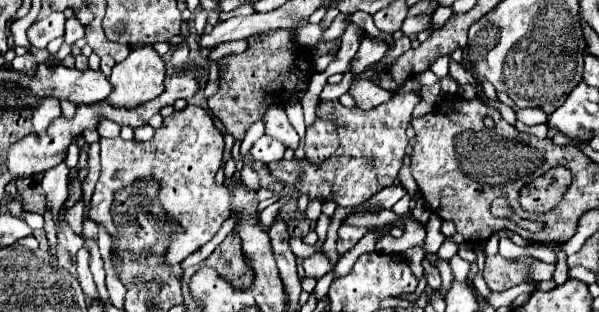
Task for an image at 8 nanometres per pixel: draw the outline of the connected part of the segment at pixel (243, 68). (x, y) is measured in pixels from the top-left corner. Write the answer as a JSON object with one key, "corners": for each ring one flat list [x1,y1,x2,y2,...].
{"corners":[[295,29,259,33,259,35,247,37,247,41,249,41,249,47,245,53,241,55,229,53,221,59,219,93,207,99,209,109,223,121,223,125,235,137,235,141,241,141,249,131,249,127,255,121,263,119,267,107,287,103,291,99,299,101,301,91,297,89,297,81,299,79,309,81,315,75,309,49,297,43]]}

